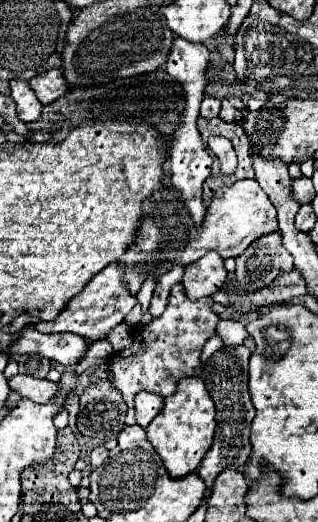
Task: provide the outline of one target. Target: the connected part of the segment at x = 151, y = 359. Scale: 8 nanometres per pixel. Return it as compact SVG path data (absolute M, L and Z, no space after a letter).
M181 283L173 285L169 295L169 305L161 317L155 317L149 325L143 325L133 337L133 345L109 359L109 367L113 371L111 385L123 395L125 403L133 407L133 397L139 391L157 393L161 397L175 393L175 383L183 377L201 375L201 349L207 339L215 333L215 325L219 321L213 311L213 299L203 297L199 301L191 301Z

